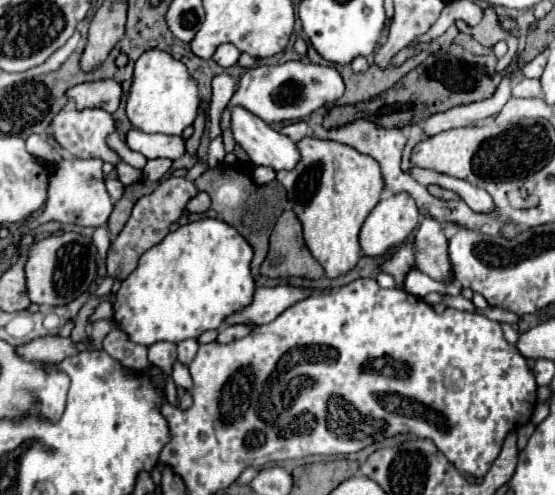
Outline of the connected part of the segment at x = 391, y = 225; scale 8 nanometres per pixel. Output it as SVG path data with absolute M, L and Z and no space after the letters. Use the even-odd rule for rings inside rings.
M409 193L383 197L365 219L359 243L365 255L381 257L389 247L405 241L419 223L419 209Z

